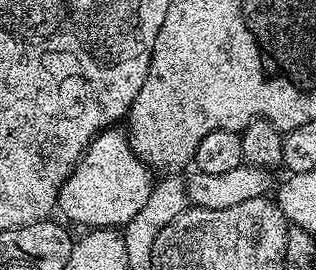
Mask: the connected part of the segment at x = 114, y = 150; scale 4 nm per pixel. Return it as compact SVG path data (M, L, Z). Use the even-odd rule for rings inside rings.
M110 127L97 134L93 142L85 148L81 162L71 171L71 175L63 183L60 195L57 196L57 209L66 222L74 221L77 225L87 225L85 227L94 229L123 227L128 221L135 219L136 213L143 208L143 203L147 203L154 184L154 170L134 155L129 147L128 132L121 127Z

